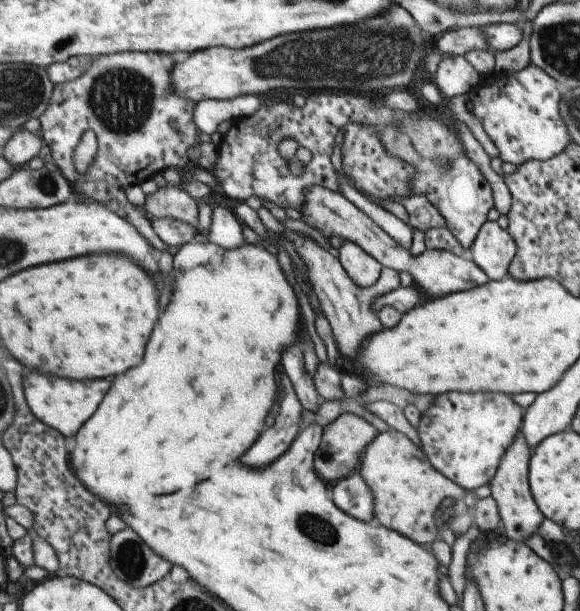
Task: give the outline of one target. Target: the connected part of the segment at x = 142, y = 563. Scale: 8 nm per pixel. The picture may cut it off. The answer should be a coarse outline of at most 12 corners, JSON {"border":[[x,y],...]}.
{"border":[[130,528],[110,535],[109,567],[142,588],[168,576],[171,564]]}

